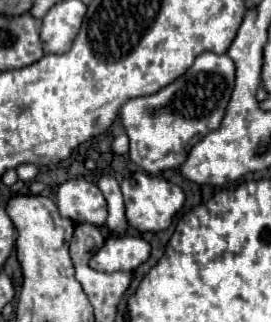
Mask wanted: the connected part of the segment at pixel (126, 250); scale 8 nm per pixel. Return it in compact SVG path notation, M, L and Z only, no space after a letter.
M109 237L105 245L89 259L89 265L97 271L133 271L147 261L149 253L151 247L141 237Z

